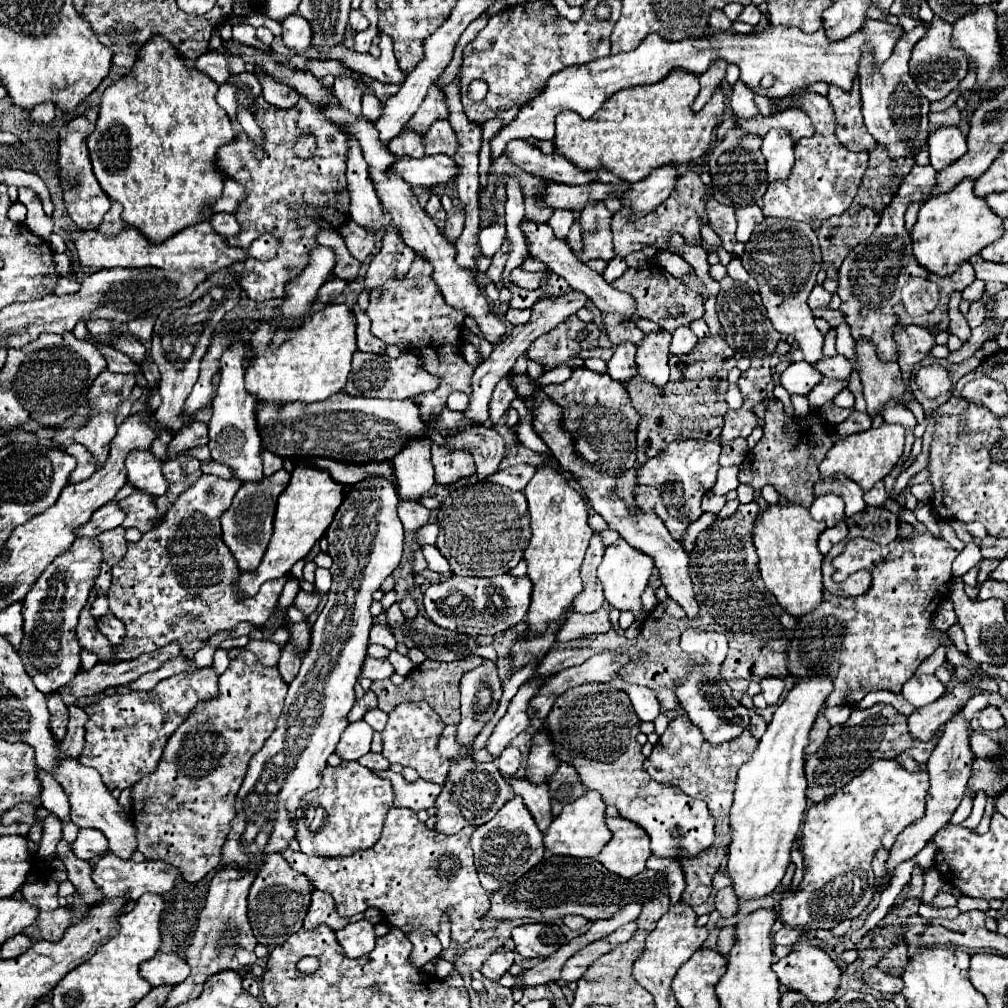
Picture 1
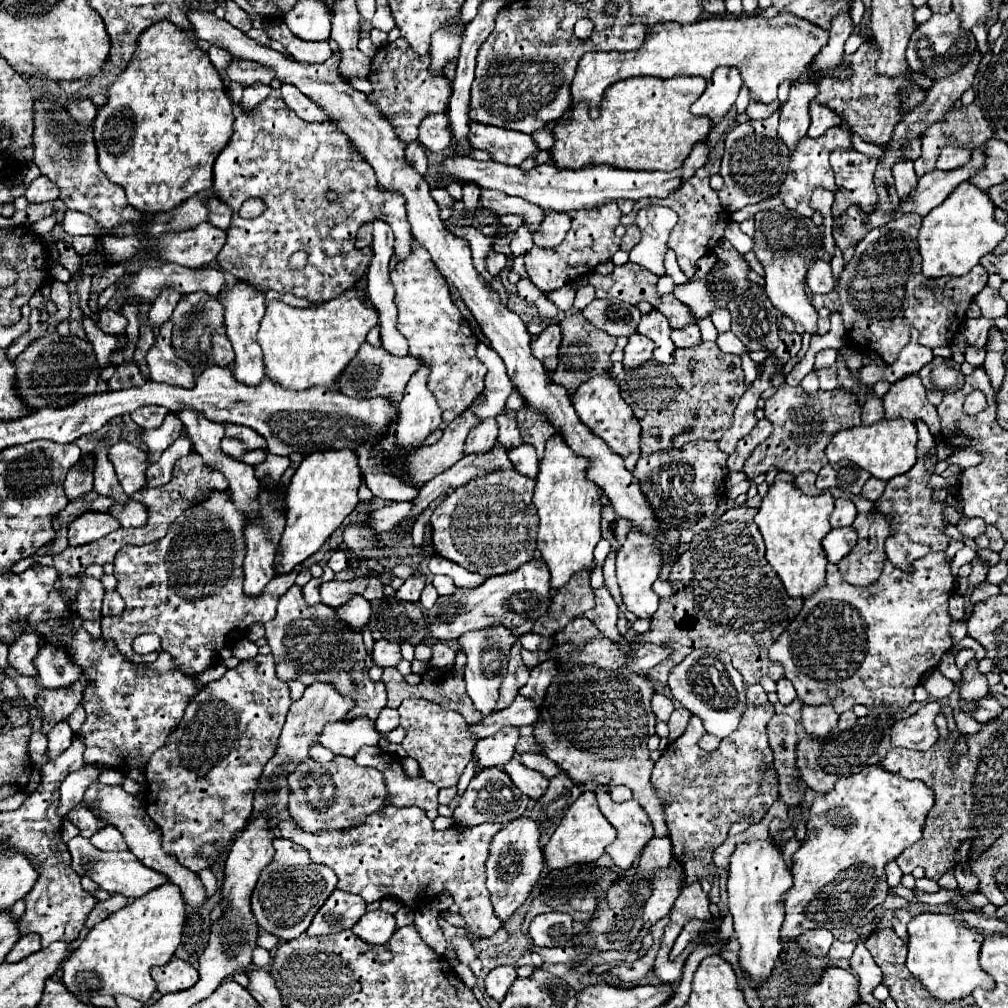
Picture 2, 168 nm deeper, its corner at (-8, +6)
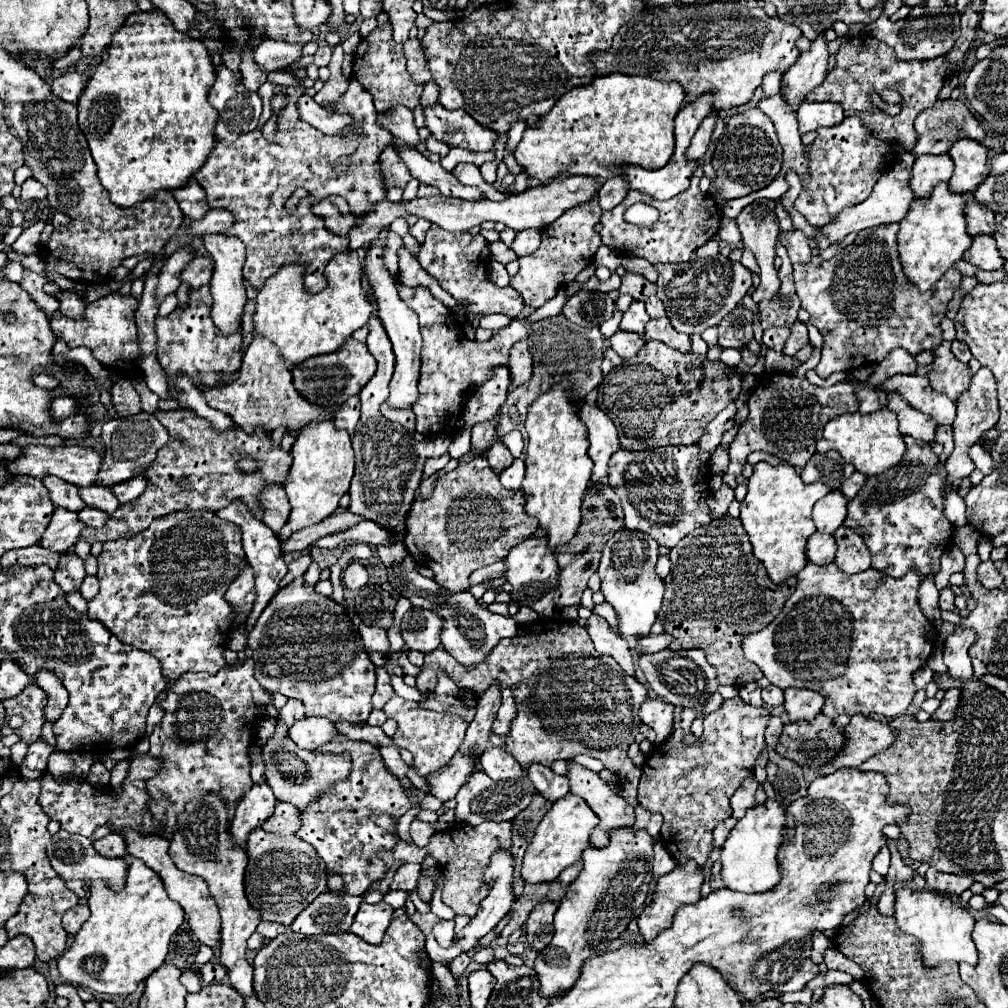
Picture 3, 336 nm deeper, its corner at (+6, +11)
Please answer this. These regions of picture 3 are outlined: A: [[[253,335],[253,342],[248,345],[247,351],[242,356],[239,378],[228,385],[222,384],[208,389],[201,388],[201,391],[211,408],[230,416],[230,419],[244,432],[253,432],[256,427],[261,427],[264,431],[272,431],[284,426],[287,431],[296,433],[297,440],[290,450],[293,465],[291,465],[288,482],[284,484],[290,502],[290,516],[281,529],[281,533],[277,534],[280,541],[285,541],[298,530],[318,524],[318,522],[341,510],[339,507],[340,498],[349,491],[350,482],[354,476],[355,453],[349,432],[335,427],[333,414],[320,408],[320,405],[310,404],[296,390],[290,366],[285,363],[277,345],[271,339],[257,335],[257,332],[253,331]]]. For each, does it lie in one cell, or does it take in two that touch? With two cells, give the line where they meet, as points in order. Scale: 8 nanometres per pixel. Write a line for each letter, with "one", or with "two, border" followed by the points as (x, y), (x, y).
A: two, border (332, 418), (310, 422), (296, 433)

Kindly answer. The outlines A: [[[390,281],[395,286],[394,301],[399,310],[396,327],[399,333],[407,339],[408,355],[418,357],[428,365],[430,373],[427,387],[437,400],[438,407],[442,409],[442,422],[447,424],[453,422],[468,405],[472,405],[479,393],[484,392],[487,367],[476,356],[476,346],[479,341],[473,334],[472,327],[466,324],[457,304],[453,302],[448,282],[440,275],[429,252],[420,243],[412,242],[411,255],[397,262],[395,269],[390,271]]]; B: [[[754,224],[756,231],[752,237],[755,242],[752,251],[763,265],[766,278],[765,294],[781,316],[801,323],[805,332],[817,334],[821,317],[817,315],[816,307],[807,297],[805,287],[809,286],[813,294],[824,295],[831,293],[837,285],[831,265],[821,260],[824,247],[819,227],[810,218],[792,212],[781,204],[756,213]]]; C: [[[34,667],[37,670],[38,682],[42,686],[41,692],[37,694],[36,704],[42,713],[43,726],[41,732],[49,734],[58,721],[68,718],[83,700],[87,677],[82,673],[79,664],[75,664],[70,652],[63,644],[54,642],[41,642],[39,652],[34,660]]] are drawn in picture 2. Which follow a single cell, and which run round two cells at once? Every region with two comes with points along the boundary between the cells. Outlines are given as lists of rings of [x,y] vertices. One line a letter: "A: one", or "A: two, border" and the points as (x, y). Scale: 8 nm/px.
A: one
B: two, border (820, 260), (817, 260), (806, 273), (806, 283), (808, 285)
C: two, border (82, 673), (77, 680), (66, 687), (42, 688)

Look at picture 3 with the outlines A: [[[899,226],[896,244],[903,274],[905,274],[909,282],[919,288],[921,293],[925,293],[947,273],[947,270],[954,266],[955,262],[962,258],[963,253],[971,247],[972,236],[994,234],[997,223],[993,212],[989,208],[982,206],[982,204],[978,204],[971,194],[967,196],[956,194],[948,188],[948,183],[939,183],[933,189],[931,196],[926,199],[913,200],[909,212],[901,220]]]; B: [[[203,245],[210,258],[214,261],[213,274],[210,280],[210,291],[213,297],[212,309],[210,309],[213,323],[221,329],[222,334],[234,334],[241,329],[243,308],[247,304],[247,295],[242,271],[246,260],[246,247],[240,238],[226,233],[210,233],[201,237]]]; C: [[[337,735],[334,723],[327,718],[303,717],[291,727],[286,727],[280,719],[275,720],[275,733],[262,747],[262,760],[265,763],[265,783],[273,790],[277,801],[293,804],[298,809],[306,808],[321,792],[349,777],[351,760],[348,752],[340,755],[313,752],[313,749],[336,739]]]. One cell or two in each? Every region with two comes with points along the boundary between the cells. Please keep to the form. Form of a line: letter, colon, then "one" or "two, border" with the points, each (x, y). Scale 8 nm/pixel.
A: two, border (967, 196), (963, 211), (966, 214), (966, 231), (971, 236)
B: one
C: two, border (288, 727), (288, 736), (299, 747), (312, 751)

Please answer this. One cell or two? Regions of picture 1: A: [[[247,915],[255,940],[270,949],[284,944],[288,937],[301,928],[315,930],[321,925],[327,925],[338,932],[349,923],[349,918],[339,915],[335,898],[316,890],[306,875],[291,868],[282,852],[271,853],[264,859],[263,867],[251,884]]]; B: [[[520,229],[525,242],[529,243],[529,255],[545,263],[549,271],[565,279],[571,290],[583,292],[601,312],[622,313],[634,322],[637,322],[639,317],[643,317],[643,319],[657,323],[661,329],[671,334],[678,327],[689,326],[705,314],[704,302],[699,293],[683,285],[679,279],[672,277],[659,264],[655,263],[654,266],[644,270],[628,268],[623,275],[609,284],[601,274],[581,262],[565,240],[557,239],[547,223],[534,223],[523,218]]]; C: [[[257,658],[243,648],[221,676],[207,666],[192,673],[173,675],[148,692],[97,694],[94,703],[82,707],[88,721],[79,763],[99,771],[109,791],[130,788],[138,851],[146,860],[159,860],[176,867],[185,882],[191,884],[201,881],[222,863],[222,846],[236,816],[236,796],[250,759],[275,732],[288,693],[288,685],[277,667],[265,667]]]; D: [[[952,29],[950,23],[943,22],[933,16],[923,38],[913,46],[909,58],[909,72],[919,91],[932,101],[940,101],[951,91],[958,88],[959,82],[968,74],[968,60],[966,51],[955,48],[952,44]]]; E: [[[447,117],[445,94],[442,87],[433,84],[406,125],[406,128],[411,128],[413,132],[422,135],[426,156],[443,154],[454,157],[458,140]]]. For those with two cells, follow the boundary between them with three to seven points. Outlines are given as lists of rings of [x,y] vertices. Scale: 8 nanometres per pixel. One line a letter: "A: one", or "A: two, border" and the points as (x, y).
A: two, border (316, 890), (311, 894), (310, 904), (303, 919), (303, 927)
B: two, border (609, 284), (618, 290), (626, 292), (633, 299), (635, 302), (635, 314), (638, 317)
C: two, border (219, 676), (216, 695), (201, 700), (189, 712), (166, 740), (156, 767), (129, 787)
D: one
E: two, border (446, 120), (444, 118), (435, 120), (422, 136)

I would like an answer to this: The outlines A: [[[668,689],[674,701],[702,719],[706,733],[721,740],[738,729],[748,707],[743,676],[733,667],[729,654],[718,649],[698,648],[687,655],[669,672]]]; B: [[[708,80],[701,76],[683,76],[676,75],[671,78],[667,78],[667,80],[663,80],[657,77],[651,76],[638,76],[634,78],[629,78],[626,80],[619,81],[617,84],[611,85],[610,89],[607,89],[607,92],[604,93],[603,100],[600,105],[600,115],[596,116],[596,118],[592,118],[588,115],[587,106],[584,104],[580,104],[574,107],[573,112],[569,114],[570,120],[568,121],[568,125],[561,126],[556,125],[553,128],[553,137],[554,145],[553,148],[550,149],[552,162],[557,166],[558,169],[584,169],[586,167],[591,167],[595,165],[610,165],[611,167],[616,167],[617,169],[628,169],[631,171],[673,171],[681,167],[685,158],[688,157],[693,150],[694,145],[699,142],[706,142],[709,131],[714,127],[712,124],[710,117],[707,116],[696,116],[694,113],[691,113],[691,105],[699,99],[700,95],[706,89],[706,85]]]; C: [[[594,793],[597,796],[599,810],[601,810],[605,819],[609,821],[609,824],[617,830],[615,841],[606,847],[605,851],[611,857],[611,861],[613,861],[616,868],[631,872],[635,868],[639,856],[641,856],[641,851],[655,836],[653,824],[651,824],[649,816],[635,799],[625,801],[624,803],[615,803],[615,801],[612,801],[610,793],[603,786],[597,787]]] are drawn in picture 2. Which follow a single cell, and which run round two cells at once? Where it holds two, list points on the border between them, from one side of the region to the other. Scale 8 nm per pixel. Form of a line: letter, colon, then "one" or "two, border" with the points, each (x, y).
A: one
B: one
C: one

